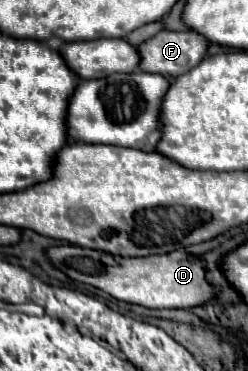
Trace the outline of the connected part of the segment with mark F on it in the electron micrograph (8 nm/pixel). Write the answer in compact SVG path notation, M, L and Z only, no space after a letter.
M162 29L146 43L138 45L140 69L166 77L178 77L196 67L208 51L208 41L200 33Z

